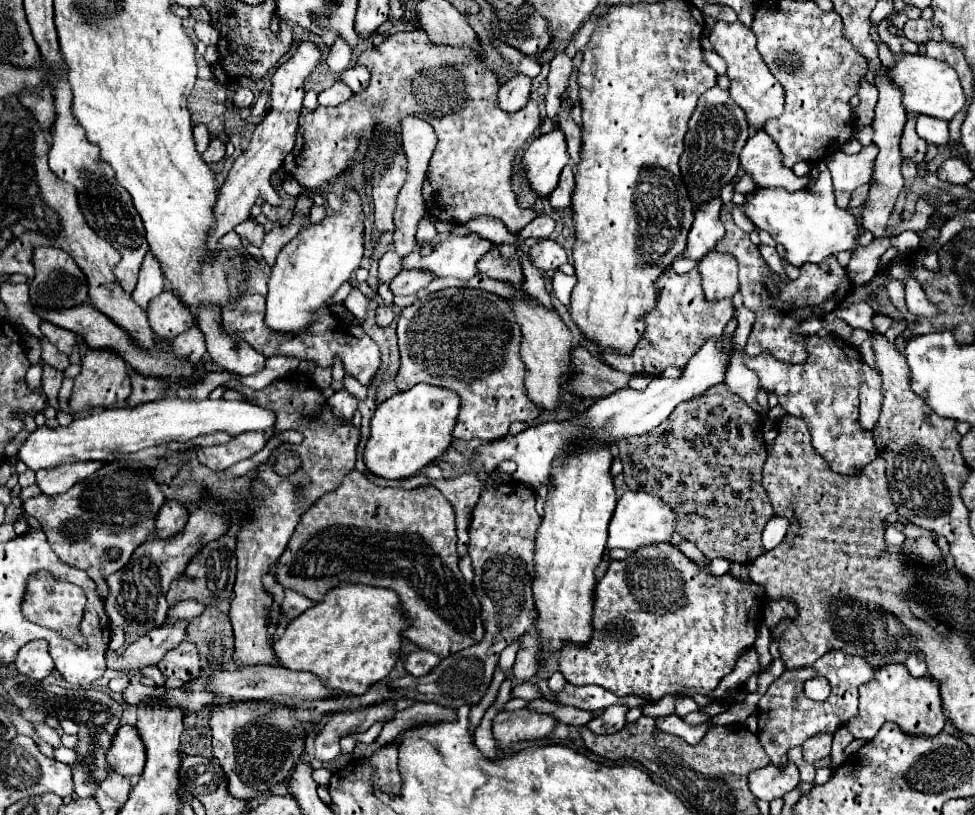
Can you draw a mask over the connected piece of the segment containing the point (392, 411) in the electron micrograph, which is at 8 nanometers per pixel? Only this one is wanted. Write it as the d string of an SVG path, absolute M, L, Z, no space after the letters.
M416 384L408 392L398 392L392 398L378 404L370 420L370 438L364 448L366 468L380 478L408 478L434 462L452 444L452 428L460 410L460 398L456 392Z

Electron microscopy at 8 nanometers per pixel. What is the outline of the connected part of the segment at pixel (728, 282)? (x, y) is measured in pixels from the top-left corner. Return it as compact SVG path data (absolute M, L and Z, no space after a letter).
M716 250L708 252L698 262L698 272L702 276L702 288L708 300L732 298L738 292L738 264L730 254L720 254Z

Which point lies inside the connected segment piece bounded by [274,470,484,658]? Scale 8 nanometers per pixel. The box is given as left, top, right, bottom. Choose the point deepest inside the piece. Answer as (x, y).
(405, 540)

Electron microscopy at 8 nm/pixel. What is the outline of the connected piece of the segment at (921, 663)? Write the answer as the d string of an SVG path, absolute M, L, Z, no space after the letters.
M914 652L910 655L910 658L906 660L906 668L910 670L910 674L912 676L916 676L916 678L920 678L920 676L924 676L927 674L927 666L925 662L925 656L922 653Z

